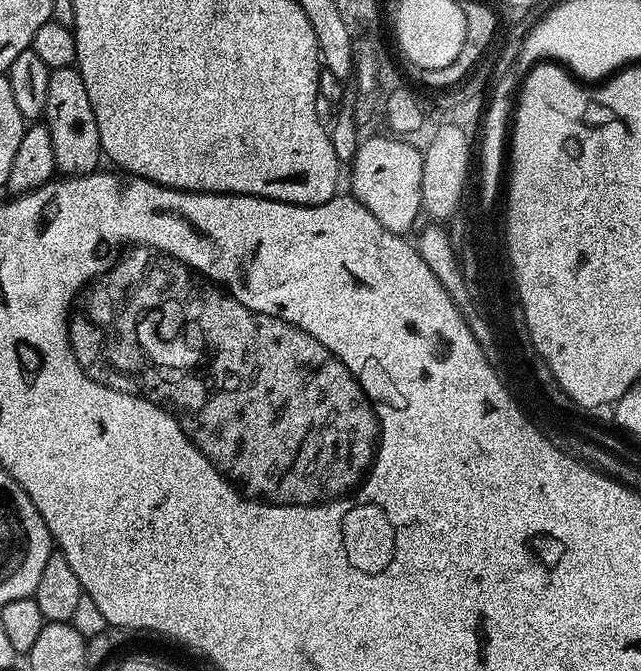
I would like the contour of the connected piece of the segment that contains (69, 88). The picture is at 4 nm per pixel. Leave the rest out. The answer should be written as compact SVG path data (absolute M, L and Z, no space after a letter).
M74 66L49 71L42 97L42 123L48 127L50 146L54 146L57 173L79 176L85 172L97 171L101 167L98 122L86 94L86 82L82 82L80 72Z

